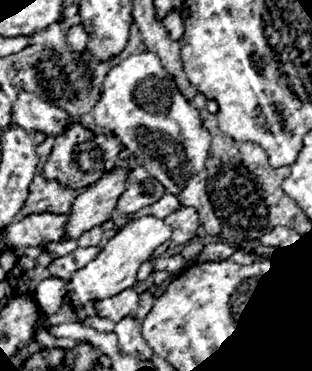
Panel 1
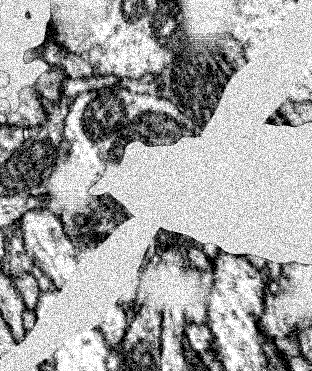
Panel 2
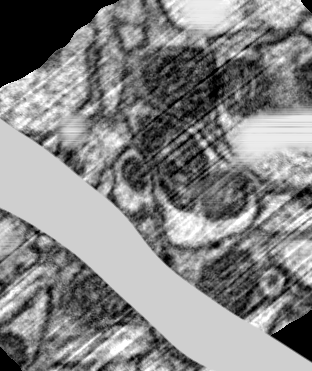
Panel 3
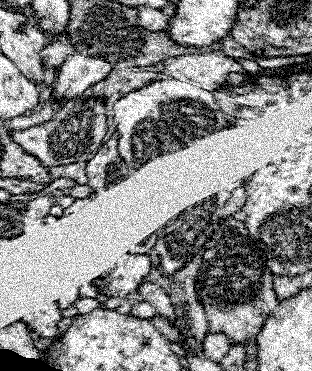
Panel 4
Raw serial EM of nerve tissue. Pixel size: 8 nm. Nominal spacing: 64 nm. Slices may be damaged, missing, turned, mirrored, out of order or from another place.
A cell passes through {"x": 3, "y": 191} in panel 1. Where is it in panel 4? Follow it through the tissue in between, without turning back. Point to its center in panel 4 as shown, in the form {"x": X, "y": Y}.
{"x": 90, "y": 66}

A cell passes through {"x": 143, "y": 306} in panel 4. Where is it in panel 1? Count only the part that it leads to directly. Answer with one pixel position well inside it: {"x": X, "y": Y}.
{"x": 174, "y": 265}

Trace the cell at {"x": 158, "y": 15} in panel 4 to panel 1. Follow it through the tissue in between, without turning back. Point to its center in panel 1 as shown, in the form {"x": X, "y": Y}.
{"x": 77, "y": 40}

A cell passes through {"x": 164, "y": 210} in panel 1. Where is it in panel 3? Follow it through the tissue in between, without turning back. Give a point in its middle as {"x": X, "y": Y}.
{"x": 104, "y": 186}

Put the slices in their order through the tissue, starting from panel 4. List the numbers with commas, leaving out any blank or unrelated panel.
4, 3, 2, 1

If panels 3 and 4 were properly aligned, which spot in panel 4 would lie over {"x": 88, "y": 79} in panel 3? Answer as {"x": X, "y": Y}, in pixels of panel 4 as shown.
{"x": 161, "y": 337}

